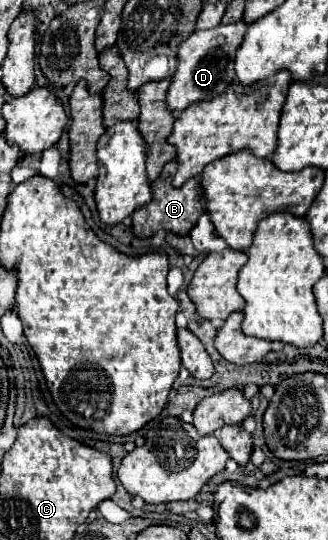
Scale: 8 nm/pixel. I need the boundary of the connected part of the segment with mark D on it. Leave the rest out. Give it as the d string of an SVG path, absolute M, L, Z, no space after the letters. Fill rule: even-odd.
M236 22L228 26L220 24L208 30L196 30L182 42L182 46L178 46L178 68L176 68L176 74L172 76L172 82L166 94L166 104L172 112L182 112L194 102L216 98L230 84L236 82L234 58L246 30L248 26L244 22Z

